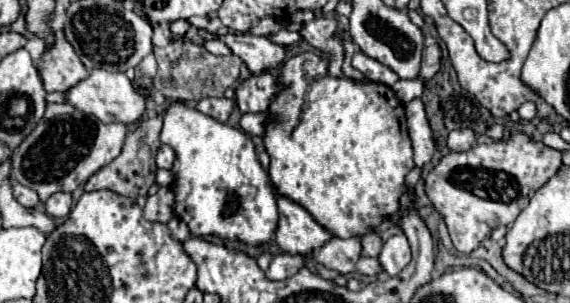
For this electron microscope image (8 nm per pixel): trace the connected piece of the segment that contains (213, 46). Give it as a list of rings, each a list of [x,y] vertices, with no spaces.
[[[208,39],[208,41],[204,41],[204,47],[206,47],[210,53],[214,53],[214,55],[228,55],[228,53],[230,53],[230,47],[228,47],[226,43],[218,41],[218,39]]]

